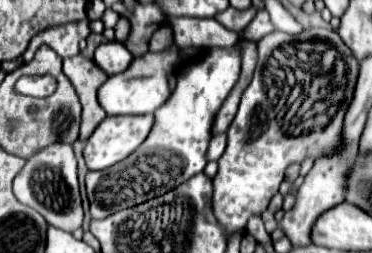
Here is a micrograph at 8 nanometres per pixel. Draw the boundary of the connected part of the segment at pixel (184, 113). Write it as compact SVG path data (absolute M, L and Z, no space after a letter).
M240 42L230 48L212 48L196 64L188 64L178 72L172 96L154 112L156 122L142 148L134 150L122 164L102 172L88 172L86 192L92 218L106 218L112 212L132 208L150 198L162 196L184 184L208 164L206 148L212 138L212 126L222 102L236 86L242 70Z

